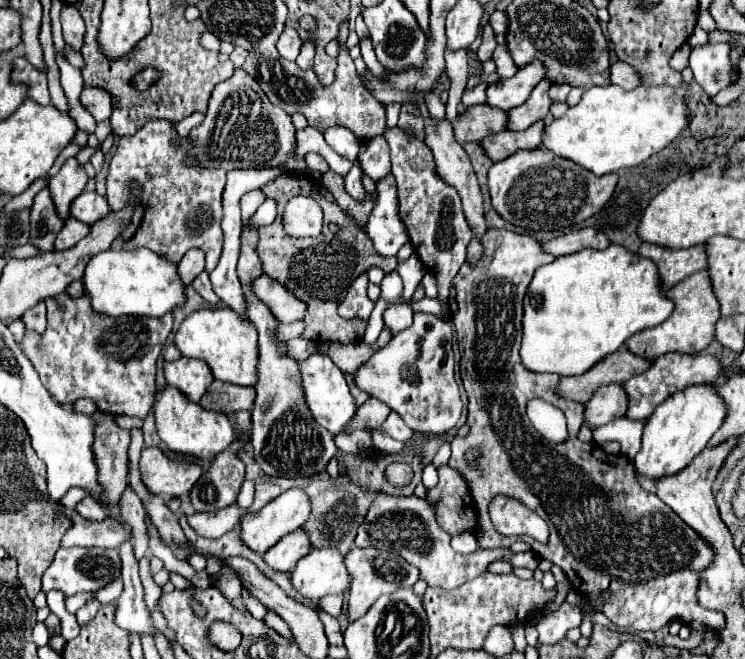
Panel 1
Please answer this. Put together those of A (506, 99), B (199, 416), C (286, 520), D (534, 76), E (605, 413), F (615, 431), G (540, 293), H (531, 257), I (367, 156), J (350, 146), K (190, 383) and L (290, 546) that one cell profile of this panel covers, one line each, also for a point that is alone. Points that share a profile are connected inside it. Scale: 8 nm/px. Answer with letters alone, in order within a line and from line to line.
A D
B
C
E
F
G
H
I
J
K
L

